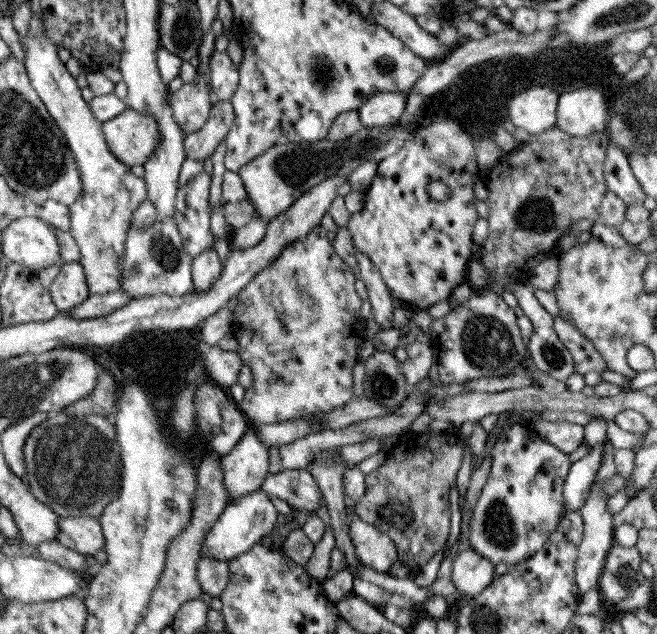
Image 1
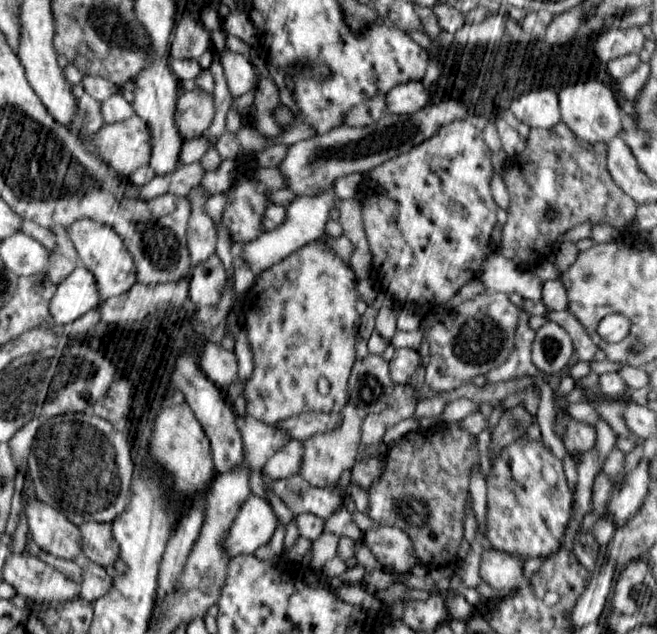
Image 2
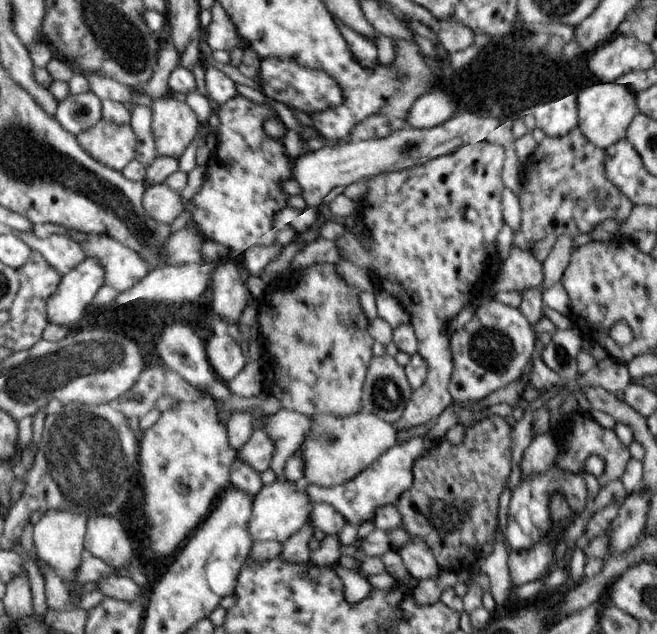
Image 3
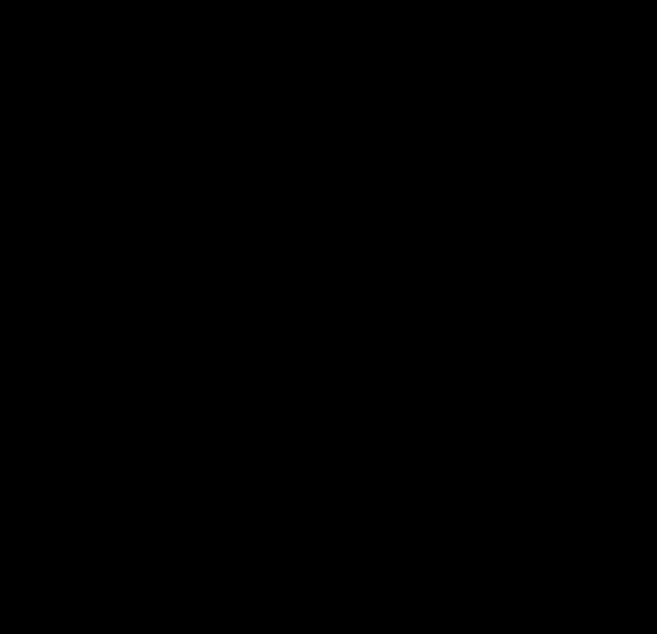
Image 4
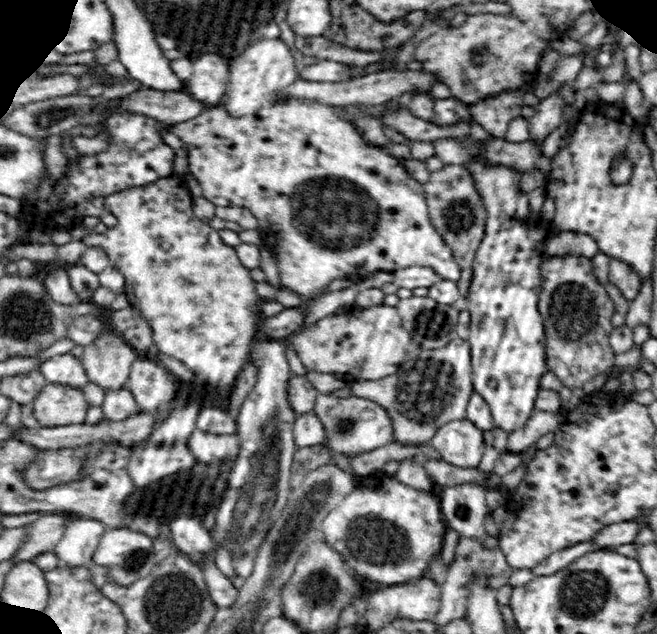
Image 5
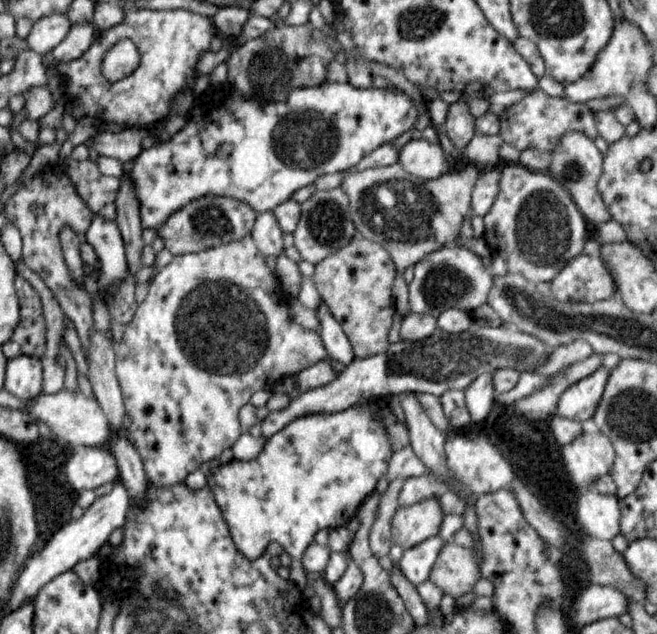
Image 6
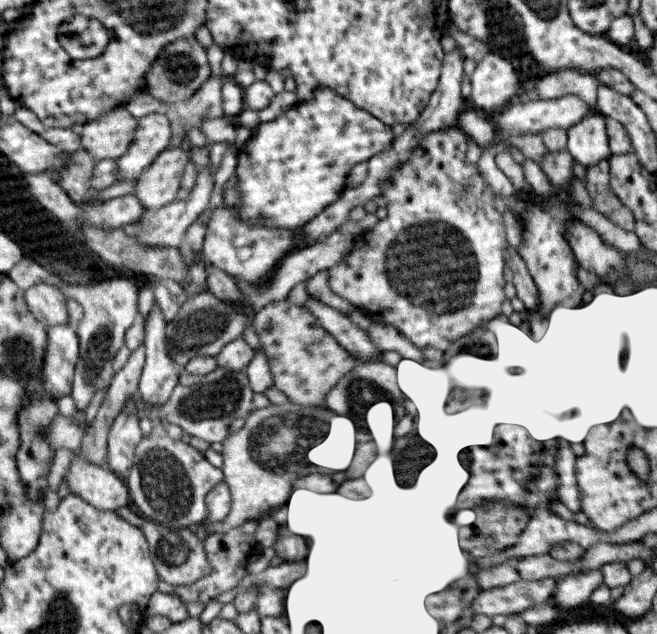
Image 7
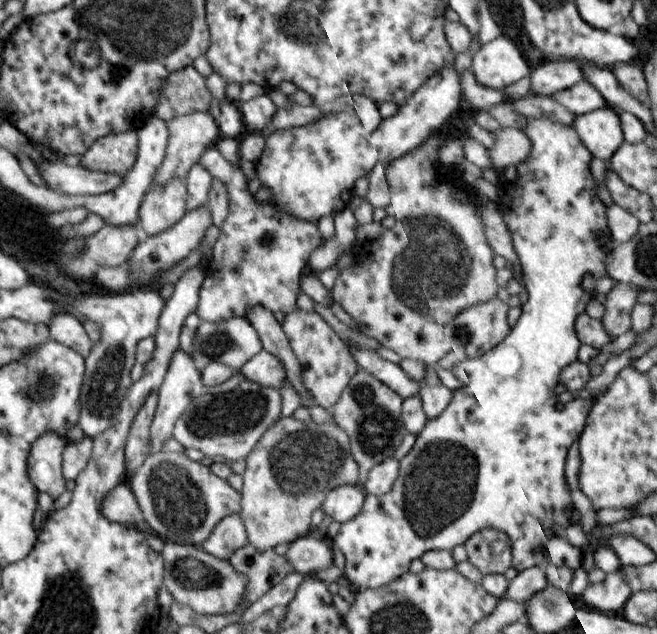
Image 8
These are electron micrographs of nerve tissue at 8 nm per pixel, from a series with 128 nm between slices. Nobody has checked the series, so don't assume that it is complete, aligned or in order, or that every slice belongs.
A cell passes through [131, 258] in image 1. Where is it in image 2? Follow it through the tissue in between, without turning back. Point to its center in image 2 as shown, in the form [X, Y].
[42, 169]

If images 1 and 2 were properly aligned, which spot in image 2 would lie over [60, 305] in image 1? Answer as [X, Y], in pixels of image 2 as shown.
[56, 315]

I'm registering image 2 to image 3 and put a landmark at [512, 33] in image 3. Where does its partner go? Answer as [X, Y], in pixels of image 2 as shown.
[505, 18]

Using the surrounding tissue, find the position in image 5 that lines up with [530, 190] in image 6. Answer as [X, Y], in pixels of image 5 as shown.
[420, 535]

